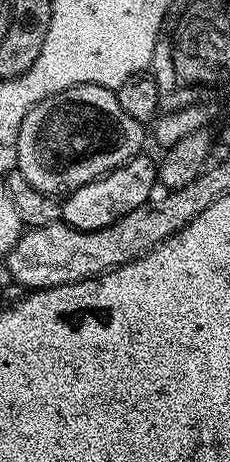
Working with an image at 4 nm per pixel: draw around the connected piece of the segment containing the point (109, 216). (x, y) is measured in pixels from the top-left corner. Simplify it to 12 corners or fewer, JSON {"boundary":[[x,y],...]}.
{"boundary":[[134,156],[60,201],[64,224],[105,229],[149,204],[155,160]]}

